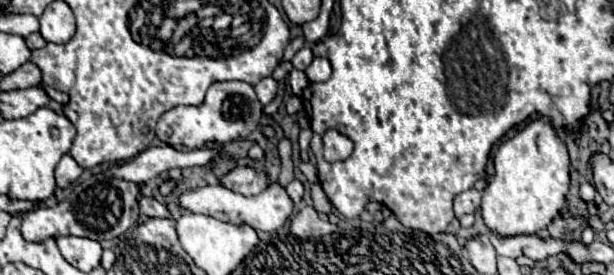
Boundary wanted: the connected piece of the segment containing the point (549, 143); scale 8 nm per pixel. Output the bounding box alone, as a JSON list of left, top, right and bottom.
[481,118,569,236]

